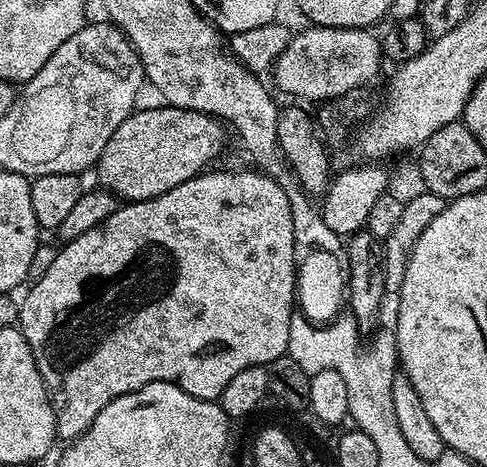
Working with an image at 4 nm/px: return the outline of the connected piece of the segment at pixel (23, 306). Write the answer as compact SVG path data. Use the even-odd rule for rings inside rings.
M204 170L189 178L189 182L181 182L181 186L173 186L173 190L157 198L124 203L113 214L109 214L105 222L93 226L93 230L85 230L85 234L66 241L59 248L57 258L53 258L53 266L37 277L27 297L21 300L17 327L23 333L25 342L29 342L37 370L47 383L47 393L51 395L51 405L55 411L55 435L60 441L76 440L91 425L93 418L97 418L97 414L101 414L101 410L113 402L113 398L141 390L141 386L149 386L149 382L169 382L173 386L181 386L181 390L185 390L185 394L193 394L193 398L218 401L221 390L225 390L225 385L241 374L241 370L249 370L249 366L258 364L265 366L273 362L273 358L287 355L289 322L297 312L293 204L282 188L284 185L266 172L211 171L215 170ZM159 244L167 244L167 248L171 248L171 256L179 260L179 264L171 264L171 268L167 268L167 272L171 272L171 280L175 280L175 288L171 288L171 296L167 296L167 300L155 300L155 304L147 304L139 316L131 316L131 292L159 292L159 280L167 280L167 276L159 276Z

